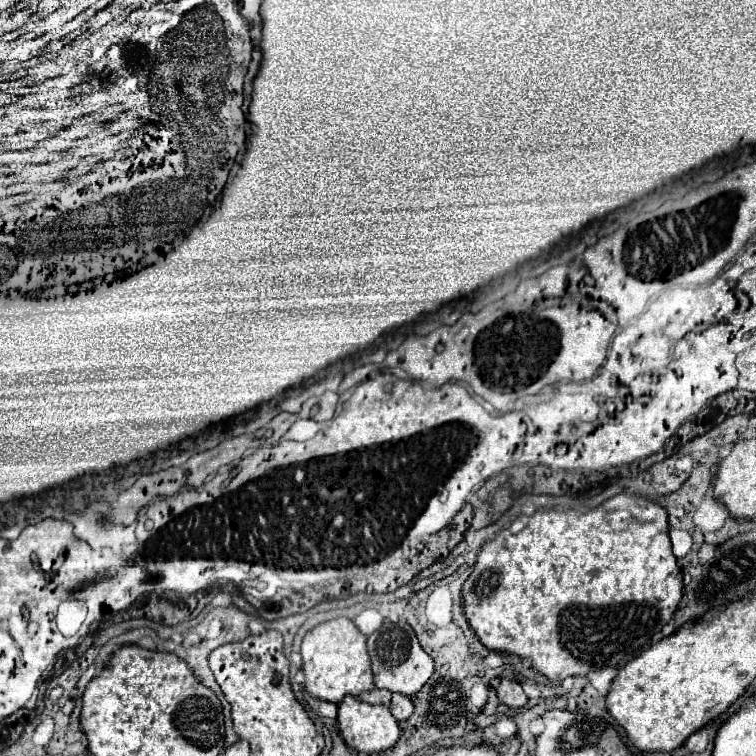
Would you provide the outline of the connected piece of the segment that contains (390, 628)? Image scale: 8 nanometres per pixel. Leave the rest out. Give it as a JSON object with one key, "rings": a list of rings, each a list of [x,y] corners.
{"rings":[[[383,621],[383,625],[373,635],[367,637],[367,651],[373,665],[375,685],[379,689],[387,689],[391,693],[401,693],[411,697],[429,681],[433,673],[433,659],[421,649],[415,631],[403,621],[399,623]]]}

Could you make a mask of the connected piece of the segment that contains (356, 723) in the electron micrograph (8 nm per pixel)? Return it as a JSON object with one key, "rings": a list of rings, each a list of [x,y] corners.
{"rings":[[[345,697],[339,703],[337,725],[339,725],[339,731],[345,739],[345,743],[351,749],[363,751],[363,753],[379,753],[379,751],[391,749],[397,743],[399,735],[401,735],[399,723],[393,719],[389,707],[385,707],[385,705],[367,705],[357,697]]]}

